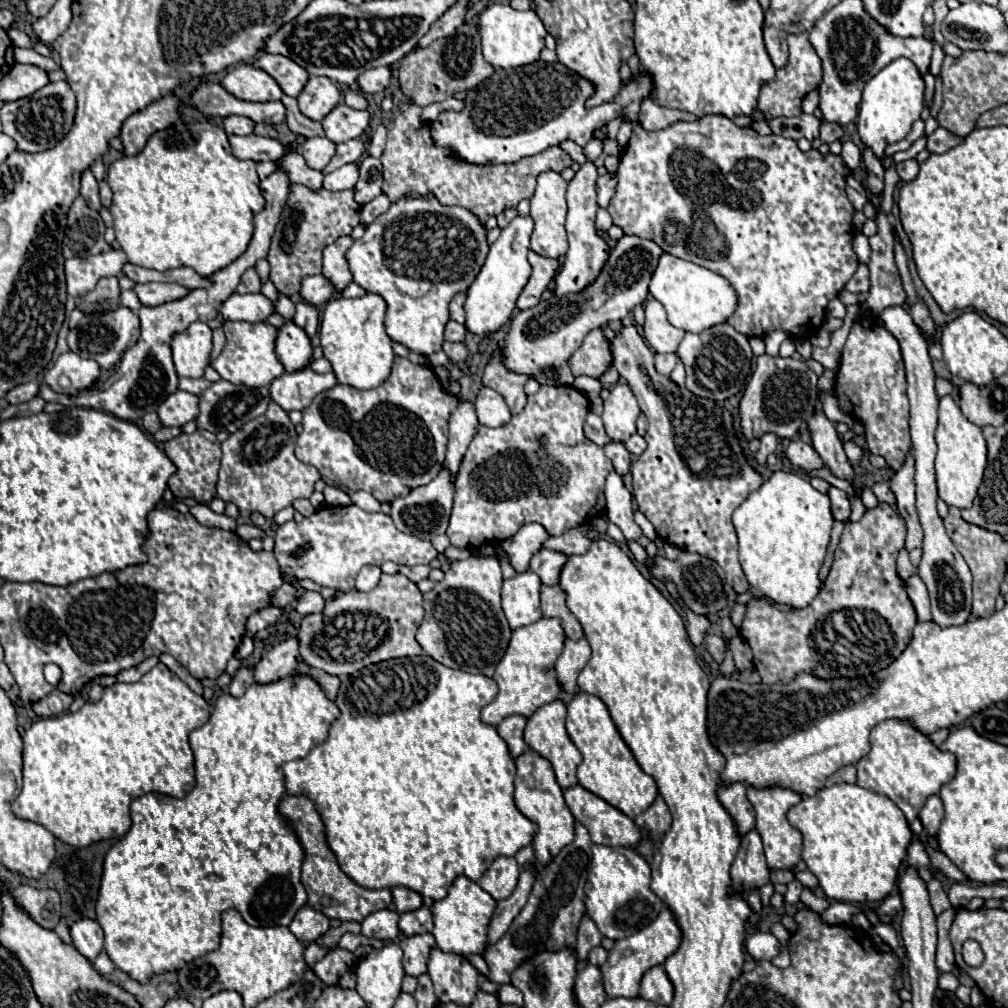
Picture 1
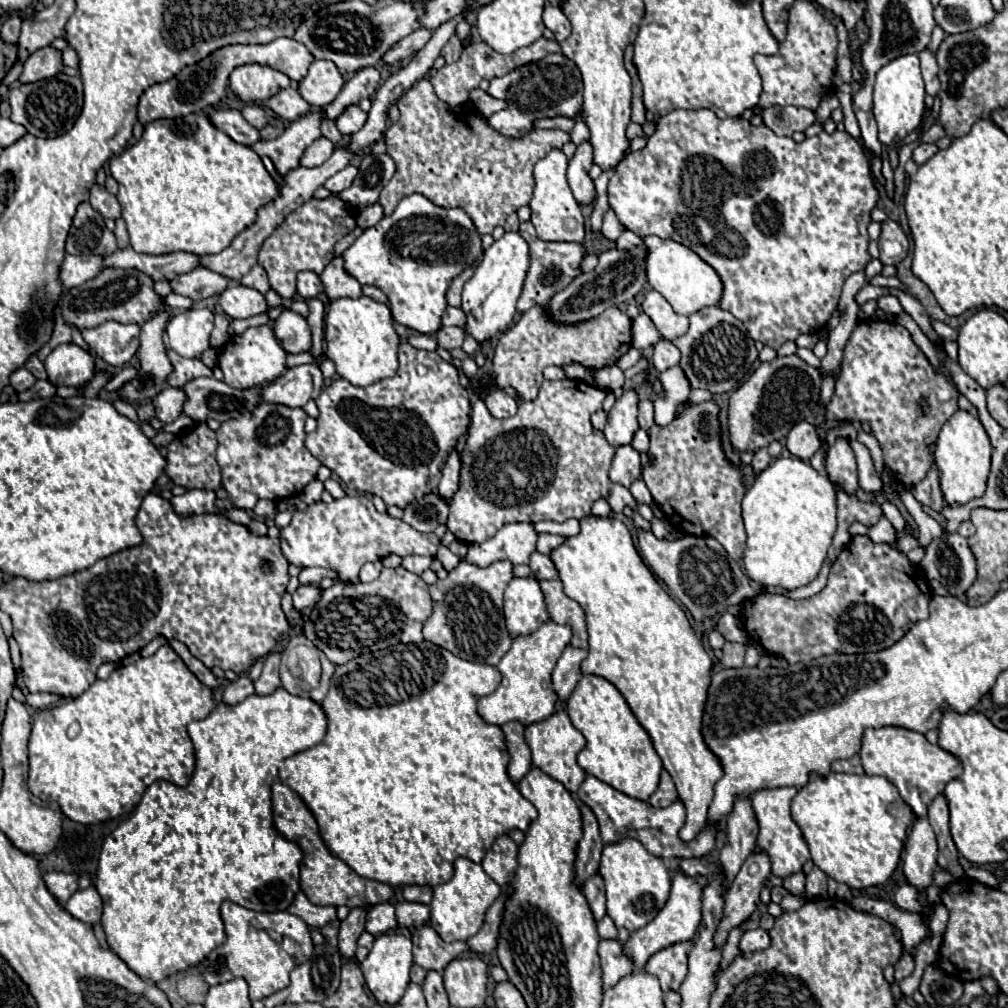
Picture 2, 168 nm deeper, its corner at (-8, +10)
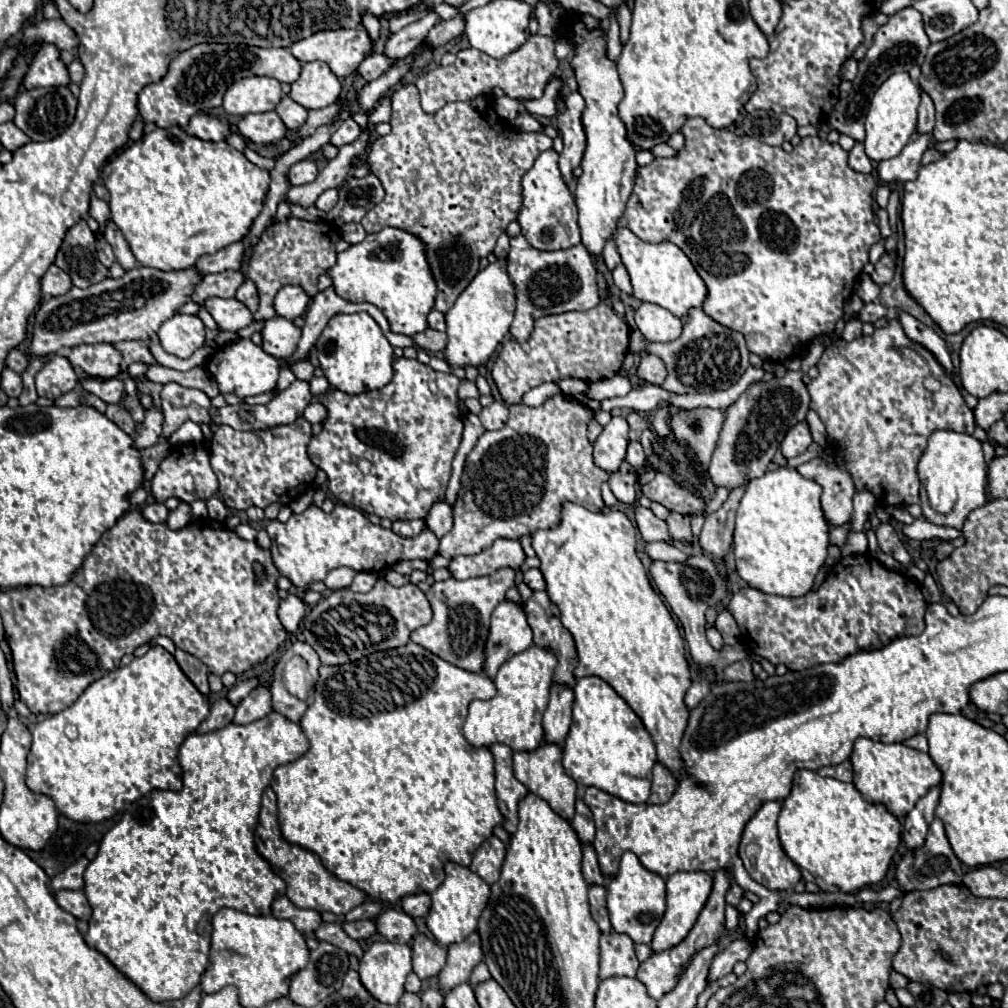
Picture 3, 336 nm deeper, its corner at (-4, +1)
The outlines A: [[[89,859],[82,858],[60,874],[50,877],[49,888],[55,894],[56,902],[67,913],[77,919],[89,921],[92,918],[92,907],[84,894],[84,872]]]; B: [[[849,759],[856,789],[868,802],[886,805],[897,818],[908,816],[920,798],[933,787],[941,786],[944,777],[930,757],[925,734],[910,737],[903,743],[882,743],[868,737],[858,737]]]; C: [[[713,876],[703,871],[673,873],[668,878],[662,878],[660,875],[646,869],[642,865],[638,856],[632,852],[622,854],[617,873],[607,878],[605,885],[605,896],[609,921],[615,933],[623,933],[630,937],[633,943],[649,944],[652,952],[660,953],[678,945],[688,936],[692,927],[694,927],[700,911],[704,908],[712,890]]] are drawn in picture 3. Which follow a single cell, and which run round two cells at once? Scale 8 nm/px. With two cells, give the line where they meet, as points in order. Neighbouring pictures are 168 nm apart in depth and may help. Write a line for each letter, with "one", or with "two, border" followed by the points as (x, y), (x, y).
A: two, border (82, 890), (63, 889), (54, 893)
B: two, border (903, 742), (913, 748), (928, 752)
C: two, border (666, 879), (664, 881), (665, 909), (651, 936), (649, 944)

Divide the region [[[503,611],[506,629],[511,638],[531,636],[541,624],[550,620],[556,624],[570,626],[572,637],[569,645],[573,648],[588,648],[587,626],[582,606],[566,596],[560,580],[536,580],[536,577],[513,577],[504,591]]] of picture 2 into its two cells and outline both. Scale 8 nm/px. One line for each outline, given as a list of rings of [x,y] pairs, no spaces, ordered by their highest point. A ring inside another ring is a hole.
[[[513,577],[504,591],[503,611],[511,638],[531,636],[549,620],[544,593],[536,577]]]
[[[560,580],[539,581],[549,619],[556,624],[570,626],[572,637],[569,645],[573,648],[588,648],[587,626],[582,606],[566,596]]]

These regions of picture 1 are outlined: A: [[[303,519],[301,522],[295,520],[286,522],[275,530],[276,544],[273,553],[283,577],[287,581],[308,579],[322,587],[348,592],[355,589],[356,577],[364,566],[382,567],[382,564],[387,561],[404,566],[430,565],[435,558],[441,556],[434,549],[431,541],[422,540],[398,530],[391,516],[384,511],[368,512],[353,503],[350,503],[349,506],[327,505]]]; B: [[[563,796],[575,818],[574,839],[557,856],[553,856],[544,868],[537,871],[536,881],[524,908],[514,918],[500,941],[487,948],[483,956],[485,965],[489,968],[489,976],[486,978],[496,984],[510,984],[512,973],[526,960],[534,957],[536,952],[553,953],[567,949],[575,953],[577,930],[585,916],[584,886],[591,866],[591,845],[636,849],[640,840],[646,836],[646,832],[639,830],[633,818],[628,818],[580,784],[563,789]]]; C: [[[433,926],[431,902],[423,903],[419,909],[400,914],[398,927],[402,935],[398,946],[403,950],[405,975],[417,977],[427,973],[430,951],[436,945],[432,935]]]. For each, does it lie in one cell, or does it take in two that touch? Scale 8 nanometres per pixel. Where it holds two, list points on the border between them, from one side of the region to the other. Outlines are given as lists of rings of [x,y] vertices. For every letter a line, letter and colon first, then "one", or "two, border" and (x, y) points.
A: one
B: two, border (575, 821), (579, 821), (585, 827), (593, 843)
C: two, border (431, 933), (416, 934), (402, 934)

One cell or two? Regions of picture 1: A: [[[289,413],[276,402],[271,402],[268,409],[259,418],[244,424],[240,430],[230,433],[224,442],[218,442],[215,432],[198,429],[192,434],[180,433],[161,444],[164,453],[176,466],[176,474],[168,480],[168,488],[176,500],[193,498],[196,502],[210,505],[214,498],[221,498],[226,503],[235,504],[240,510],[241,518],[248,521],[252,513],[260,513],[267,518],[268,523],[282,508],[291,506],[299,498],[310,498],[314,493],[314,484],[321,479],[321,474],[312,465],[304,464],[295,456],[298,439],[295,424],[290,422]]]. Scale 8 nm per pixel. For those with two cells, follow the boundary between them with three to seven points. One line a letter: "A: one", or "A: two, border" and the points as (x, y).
A: two, border (221, 443), (220, 465), (216, 482), (217, 496)

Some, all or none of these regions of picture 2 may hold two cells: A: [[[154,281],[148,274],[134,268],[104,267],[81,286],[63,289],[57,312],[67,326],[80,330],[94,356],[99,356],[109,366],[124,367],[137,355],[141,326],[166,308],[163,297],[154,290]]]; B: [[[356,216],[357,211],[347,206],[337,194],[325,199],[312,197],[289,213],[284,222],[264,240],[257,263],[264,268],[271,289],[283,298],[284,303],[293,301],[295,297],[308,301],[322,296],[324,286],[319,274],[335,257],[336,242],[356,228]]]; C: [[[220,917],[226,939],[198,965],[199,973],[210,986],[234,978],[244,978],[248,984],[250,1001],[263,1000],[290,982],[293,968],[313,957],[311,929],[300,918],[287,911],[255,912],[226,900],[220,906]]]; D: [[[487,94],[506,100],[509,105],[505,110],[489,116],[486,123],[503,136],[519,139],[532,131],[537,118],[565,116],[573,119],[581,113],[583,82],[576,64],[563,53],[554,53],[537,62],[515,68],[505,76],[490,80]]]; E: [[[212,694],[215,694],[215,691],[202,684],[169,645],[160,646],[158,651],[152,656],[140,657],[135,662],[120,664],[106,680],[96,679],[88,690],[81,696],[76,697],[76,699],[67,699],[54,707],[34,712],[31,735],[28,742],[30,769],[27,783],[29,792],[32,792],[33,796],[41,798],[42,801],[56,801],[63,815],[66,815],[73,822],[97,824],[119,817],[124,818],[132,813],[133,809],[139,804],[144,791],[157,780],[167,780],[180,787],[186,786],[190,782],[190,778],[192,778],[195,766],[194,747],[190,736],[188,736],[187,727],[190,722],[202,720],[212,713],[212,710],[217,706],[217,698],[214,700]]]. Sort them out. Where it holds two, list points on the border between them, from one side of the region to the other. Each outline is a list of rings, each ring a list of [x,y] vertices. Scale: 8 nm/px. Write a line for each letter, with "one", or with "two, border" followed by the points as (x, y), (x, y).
A: two, border (140, 326), (137, 323), (121, 323), (109, 319), (96, 327), (87, 328), (81, 332)
B: two, border (318, 275), (314, 271), (303, 269), (295, 279), (295, 294), (297, 296)
C: one
D: one
E: one

